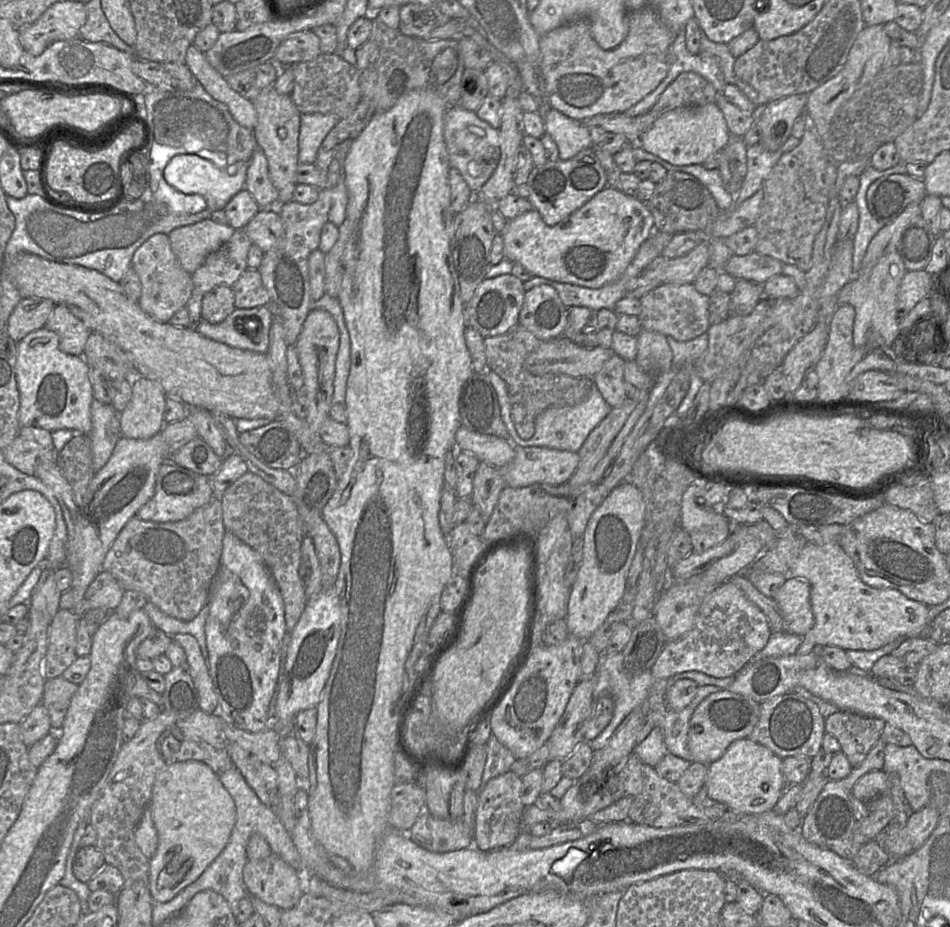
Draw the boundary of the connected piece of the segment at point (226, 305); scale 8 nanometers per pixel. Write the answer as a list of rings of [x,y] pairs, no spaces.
[[[218,285],[204,294],[201,316],[211,324],[222,322],[235,309],[232,287]]]

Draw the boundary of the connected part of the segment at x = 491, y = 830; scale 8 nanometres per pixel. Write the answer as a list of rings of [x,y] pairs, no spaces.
[[[512,771],[490,779],[478,792],[478,805],[475,814],[474,847],[490,851],[512,844],[522,830],[522,813],[525,805],[521,799],[522,777]]]

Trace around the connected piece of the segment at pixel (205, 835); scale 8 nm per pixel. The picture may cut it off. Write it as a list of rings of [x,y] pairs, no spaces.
[[[197,760],[169,761],[156,775],[148,806],[158,834],[158,846],[149,859],[148,882],[154,902],[163,903],[193,883],[216,859],[229,841],[236,821],[233,798],[217,773]]]

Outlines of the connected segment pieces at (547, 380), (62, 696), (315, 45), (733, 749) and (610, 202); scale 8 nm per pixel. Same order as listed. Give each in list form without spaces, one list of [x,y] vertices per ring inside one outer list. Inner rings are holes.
[[[517,324],[505,334],[484,339],[487,369],[495,371],[507,384],[511,404],[511,417],[519,435],[528,439],[535,433],[537,415],[552,405],[576,405],[588,395],[593,377],[573,377],[566,374],[548,373],[535,376],[524,368],[527,355],[535,350],[542,341],[534,334]]]
[[[62,676],[46,679],[41,704],[46,708],[53,728],[63,725],[71,699],[78,689]]]
[[[299,31],[290,34],[281,42],[275,52],[274,62],[278,66],[294,65],[311,61],[320,54],[320,40],[313,31]]]
[[[749,738],[734,741],[723,756],[708,765],[705,782],[711,799],[728,806],[736,815],[761,814],[773,810],[788,786],[781,770],[782,758]]]
[[[608,185],[580,208],[554,225],[547,225],[540,213],[532,209],[507,220],[500,234],[504,243],[504,258],[513,263],[520,263],[533,276],[599,288],[618,280],[623,275],[642,243],[651,236],[654,230],[654,217],[645,202]]]

